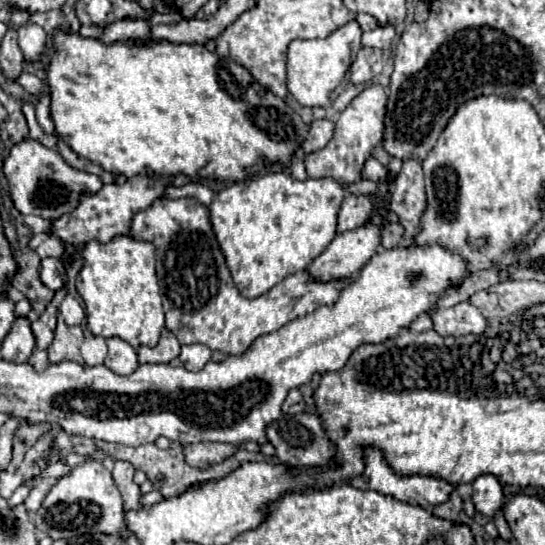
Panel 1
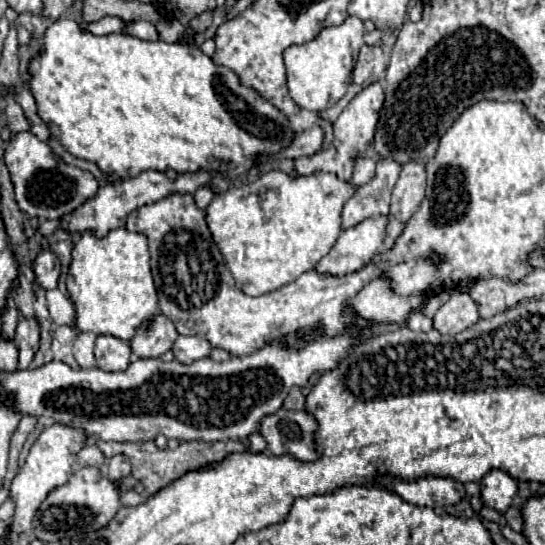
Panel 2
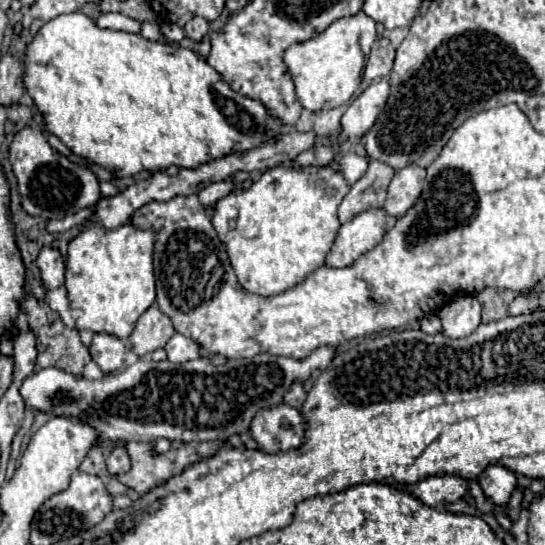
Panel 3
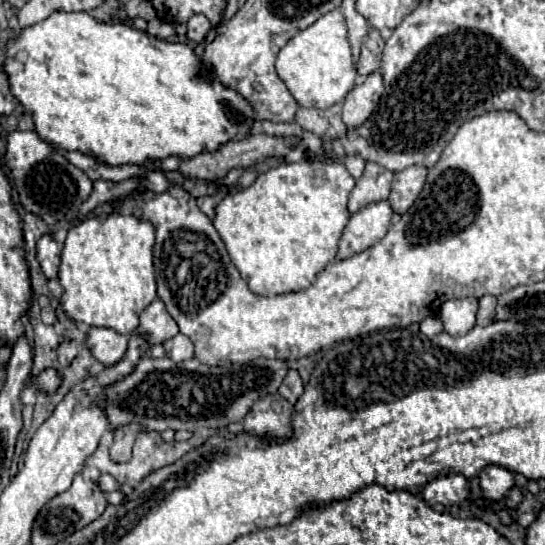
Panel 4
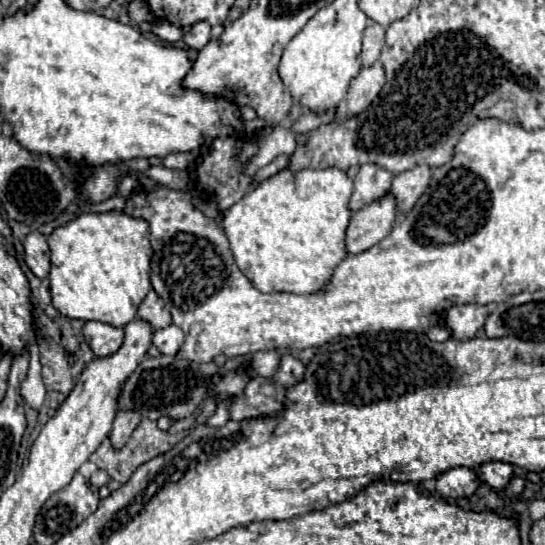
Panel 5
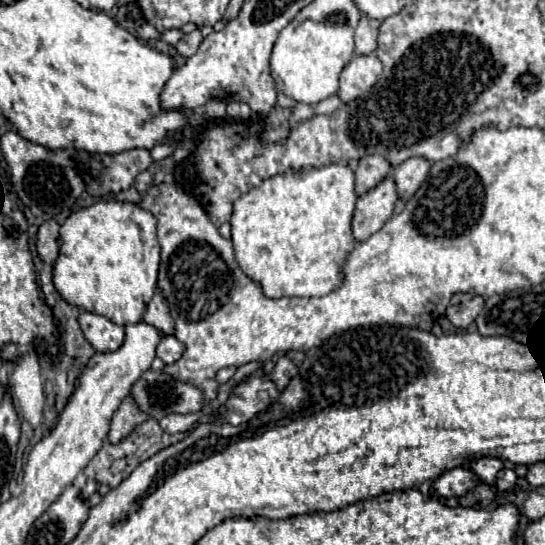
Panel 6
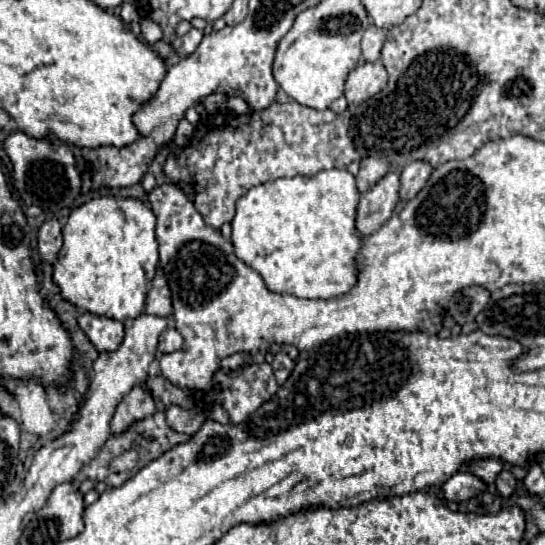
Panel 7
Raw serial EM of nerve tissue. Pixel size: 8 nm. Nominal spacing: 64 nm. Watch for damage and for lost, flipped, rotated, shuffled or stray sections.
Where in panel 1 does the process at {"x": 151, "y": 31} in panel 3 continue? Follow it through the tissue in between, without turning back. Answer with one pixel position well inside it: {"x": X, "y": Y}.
{"x": 130, "y": 28}

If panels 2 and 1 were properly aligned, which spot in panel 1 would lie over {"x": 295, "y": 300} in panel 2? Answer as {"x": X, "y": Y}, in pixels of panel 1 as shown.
{"x": 295, "y": 297}

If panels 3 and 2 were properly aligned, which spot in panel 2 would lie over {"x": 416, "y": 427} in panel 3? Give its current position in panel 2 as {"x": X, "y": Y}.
{"x": 414, "y": 428}

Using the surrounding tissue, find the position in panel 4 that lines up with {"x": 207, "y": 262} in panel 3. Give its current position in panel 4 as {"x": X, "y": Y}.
{"x": 206, "y": 262}

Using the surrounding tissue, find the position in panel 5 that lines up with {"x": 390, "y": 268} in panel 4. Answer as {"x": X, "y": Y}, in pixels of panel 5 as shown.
{"x": 394, "y": 272}

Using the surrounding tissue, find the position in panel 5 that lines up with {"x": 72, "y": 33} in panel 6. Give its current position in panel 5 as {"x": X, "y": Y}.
{"x": 74, "y": 32}

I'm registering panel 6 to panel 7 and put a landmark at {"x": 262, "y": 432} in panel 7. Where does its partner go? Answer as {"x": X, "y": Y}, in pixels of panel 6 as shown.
{"x": 257, "y": 430}

